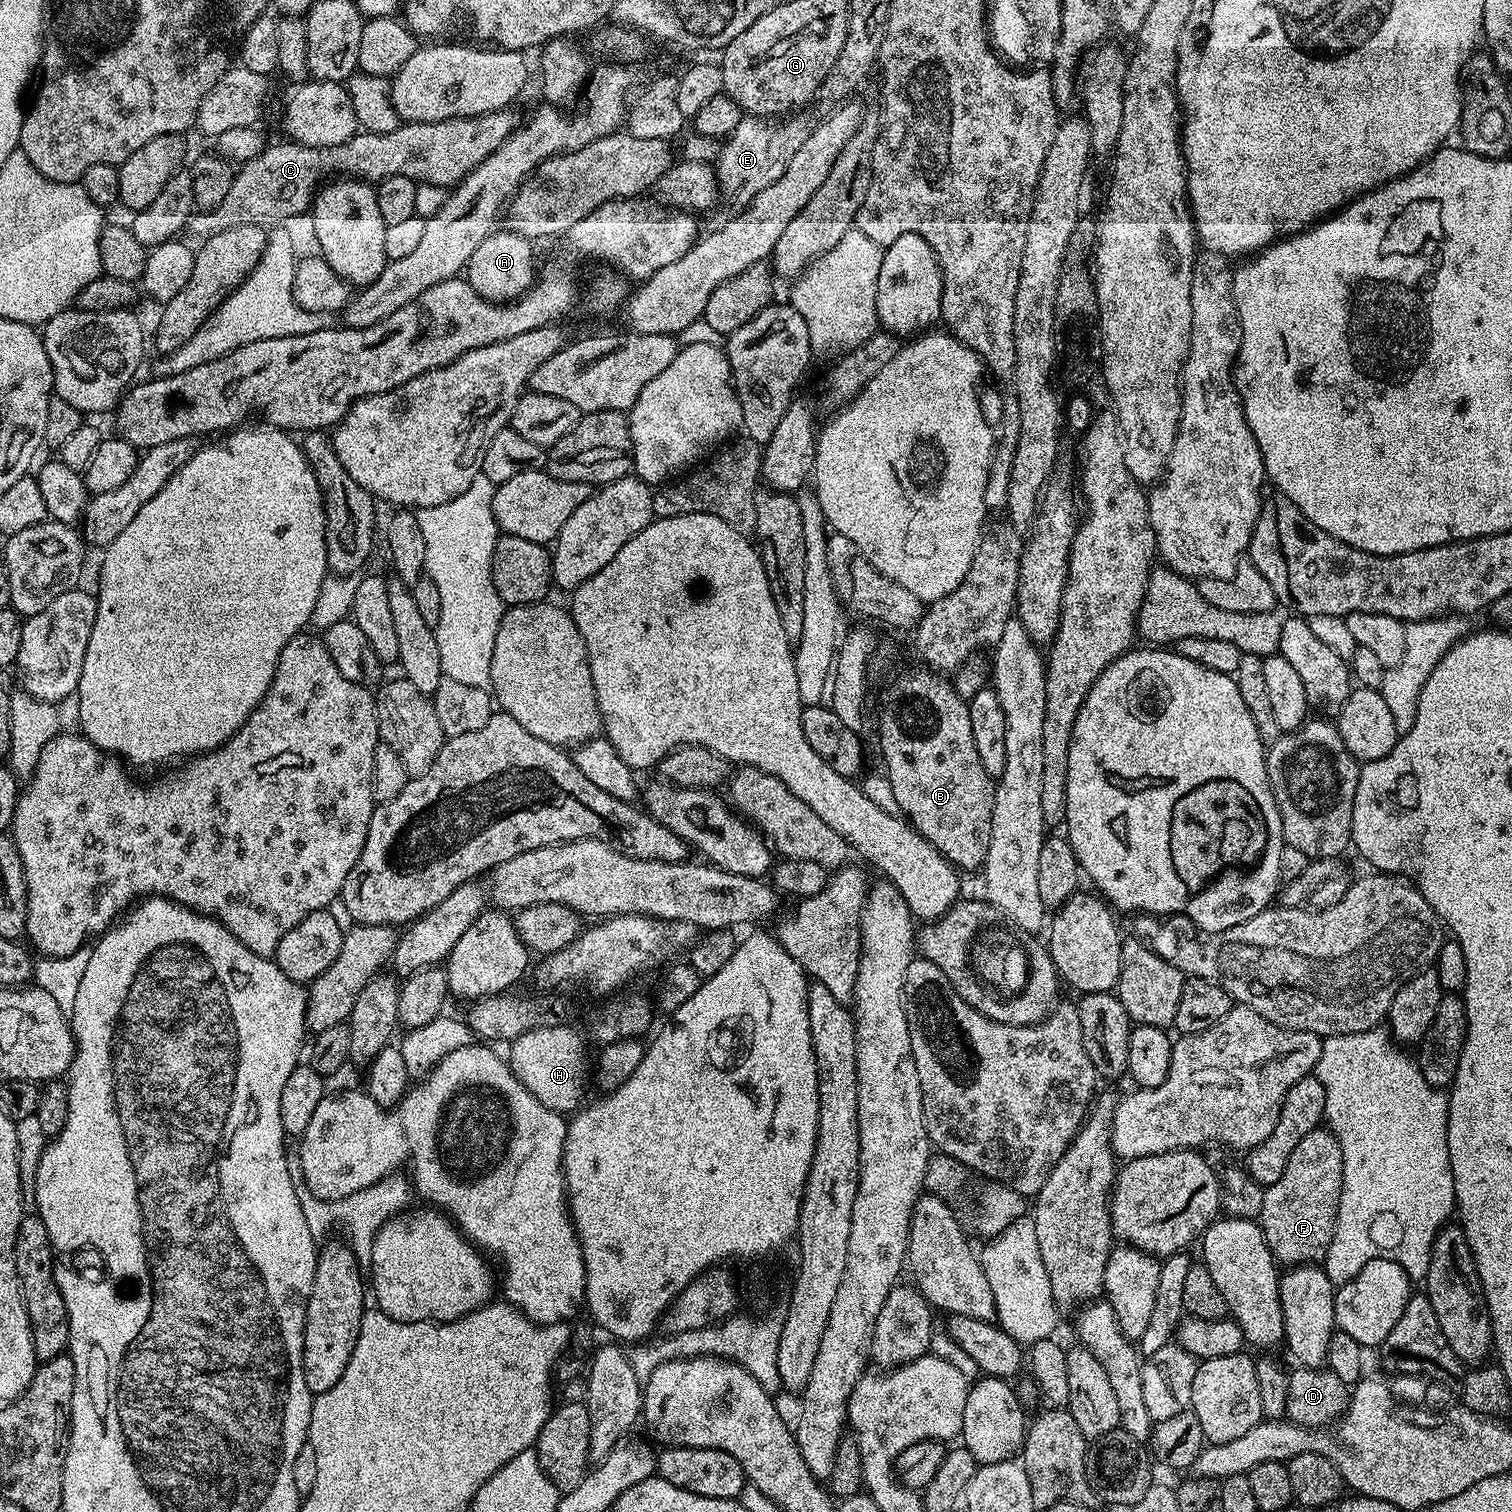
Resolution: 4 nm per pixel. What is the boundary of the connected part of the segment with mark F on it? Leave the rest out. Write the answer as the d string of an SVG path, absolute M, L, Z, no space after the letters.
M1327 1127L1310 1130L1310 1134L1294 1146L1282 1178L1264 1188L1258 1217L1277 1265L1299 1266L1323 1261L1334 1238L1343 1173L1342 1146L1338 1146L1338 1138Z

